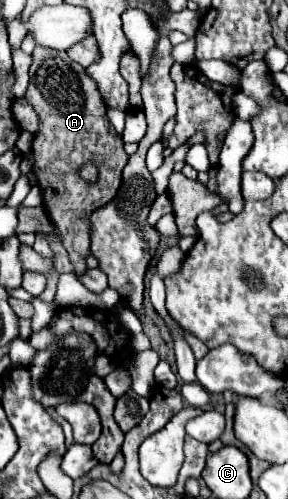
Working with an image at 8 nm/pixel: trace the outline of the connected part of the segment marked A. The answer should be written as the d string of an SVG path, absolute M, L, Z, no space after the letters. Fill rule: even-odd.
M40 46L34 48L30 84L24 98L40 118L40 128L32 142L32 170L42 190L42 204L60 242L70 254L76 274L80 276L88 270L84 260L91 254L88 216L90 212L106 206L118 194L128 154L124 152L122 138L108 122L106 106L96 84L88 78L80 64L74 64L68 58L66 52L46 50ZM90 158L100 170L100 180L92 186L78 178L78 168Z

